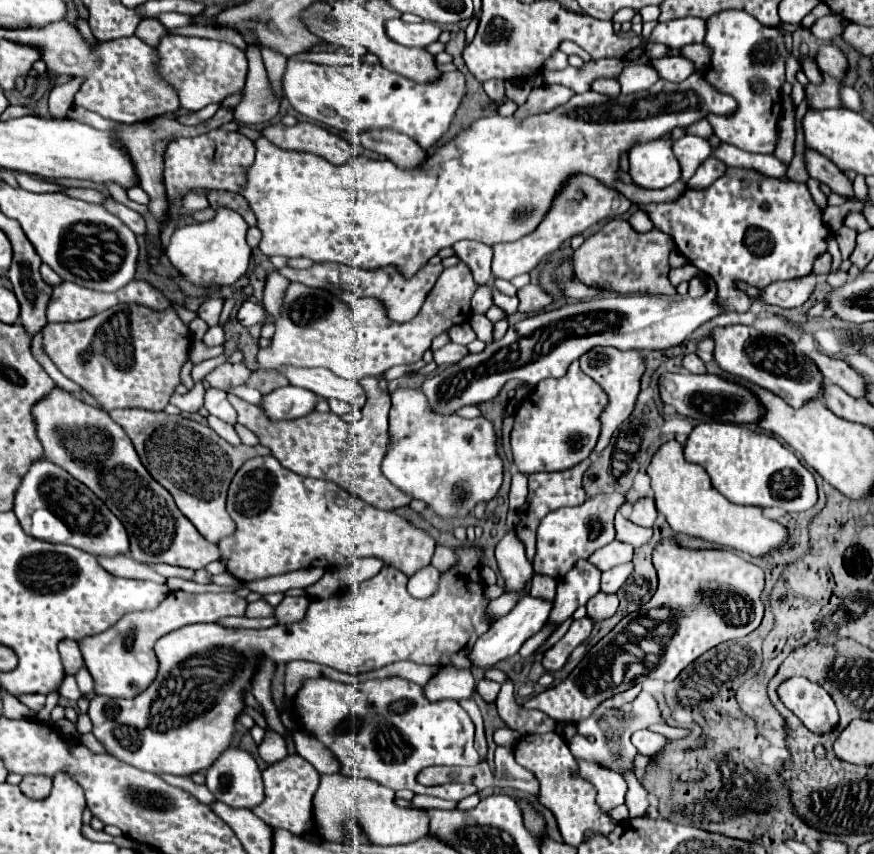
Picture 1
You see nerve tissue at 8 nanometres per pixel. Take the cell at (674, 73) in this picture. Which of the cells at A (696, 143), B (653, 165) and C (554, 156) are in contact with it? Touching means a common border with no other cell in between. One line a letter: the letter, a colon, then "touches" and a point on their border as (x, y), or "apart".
A: apart
B: apart
C: touches (674, 81)

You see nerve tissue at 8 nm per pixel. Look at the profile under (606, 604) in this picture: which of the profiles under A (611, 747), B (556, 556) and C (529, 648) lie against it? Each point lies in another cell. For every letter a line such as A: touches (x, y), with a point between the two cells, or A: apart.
A: apart
B: apart
C: apart

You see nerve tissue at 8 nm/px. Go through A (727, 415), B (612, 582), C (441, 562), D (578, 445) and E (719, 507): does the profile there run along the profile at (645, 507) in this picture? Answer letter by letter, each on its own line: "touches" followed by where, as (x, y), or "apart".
A: apart
B: apart
C: apart
D: apart
E: touches (655, 504)

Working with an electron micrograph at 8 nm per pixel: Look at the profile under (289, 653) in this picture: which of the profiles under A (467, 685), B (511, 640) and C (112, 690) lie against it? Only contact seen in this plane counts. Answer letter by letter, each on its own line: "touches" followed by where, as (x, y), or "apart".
A: touches (455, 665)
B: touches (473, 646)
C: touches (157, 661)

